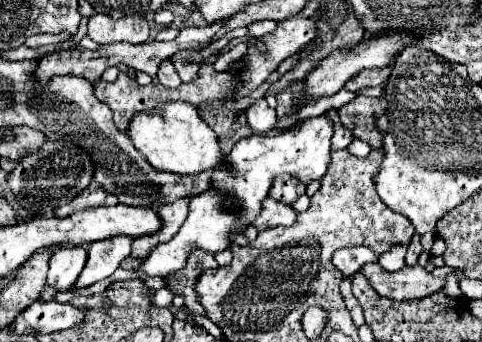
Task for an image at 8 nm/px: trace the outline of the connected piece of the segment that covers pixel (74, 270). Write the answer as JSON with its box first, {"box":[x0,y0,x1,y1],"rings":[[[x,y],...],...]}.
{"box":[47,247,87,291],"rings":[[[83,247],[55,249],[49,259],[47,283],[51,283],[53,287],[57,287],[61,291],[71,289],[81,273],[81,269],[85,267],[85,261],[87,261],[87,251]]]}

